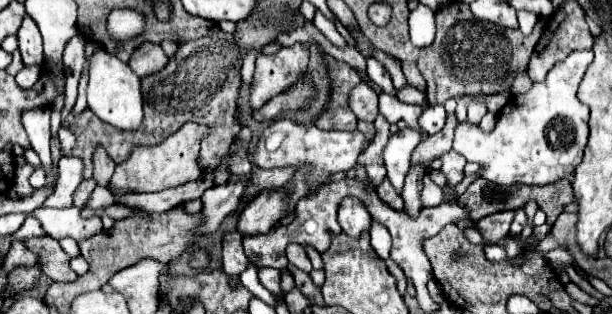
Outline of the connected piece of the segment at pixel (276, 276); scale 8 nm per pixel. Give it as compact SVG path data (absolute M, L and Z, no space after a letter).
M259 268L258 277L260 282L262 282L262 286L264 288L268 288L272 294L286 294L284 290L282 290L282 286L280 286L280 272L273 268Z

